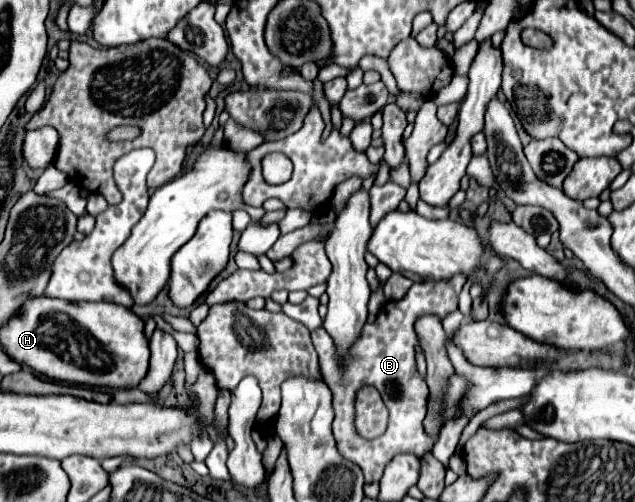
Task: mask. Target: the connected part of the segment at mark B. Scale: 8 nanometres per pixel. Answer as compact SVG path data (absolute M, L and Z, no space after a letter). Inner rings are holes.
M454 276L452 280L438 280L438 282L414 282L408 294L398 302L388 302L376 322L364 324L360 340L348 350L348 354L338 356L334 352L334 340L324 330L318 328L312 332L314 348L320 356L320 370L324 374L324 382L332 390L332 404L334 404L334 436L338 442L338 450L344 458L358 464L364 472L368 482L368 472L384 472L384 466L402 452L412 452L414 456L424 456L432 450L434 440L424 432L422 420L426 412L426 398L428 386L416 370L414 354L418 346L418 336L414 332L414 320L422 314L436 314L444 318L446 314L458 308L458 294L466 282L466 276ZM364 384L374 386L388 412L388 428L376 440L364 440L354 432L354 396L356 390Z

